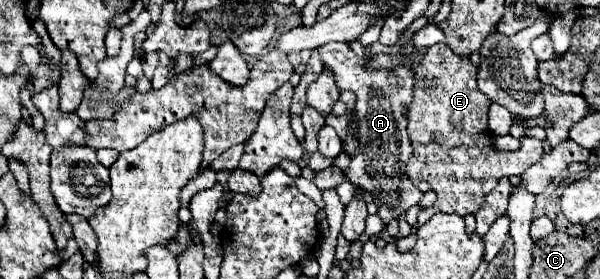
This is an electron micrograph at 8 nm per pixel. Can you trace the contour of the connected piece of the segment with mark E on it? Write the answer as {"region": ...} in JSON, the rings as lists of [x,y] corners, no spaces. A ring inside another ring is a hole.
{"region":[[[448,45],[428,47],[414,69],[414,101],[408,113],[408,135],[414,147],[414,157],[406,171],[408,179],[412,183],[428,181],[438,195],[436,209],[460,217],[476,215],[484,197],[500,179],[522,175],[544,155],[542,143],[532,137],[526,137],[524,145],[514,153],[494,147],[488,129],[490,101],[480,93],[476,75],[478,67],[466,57],[454,55]]]}

